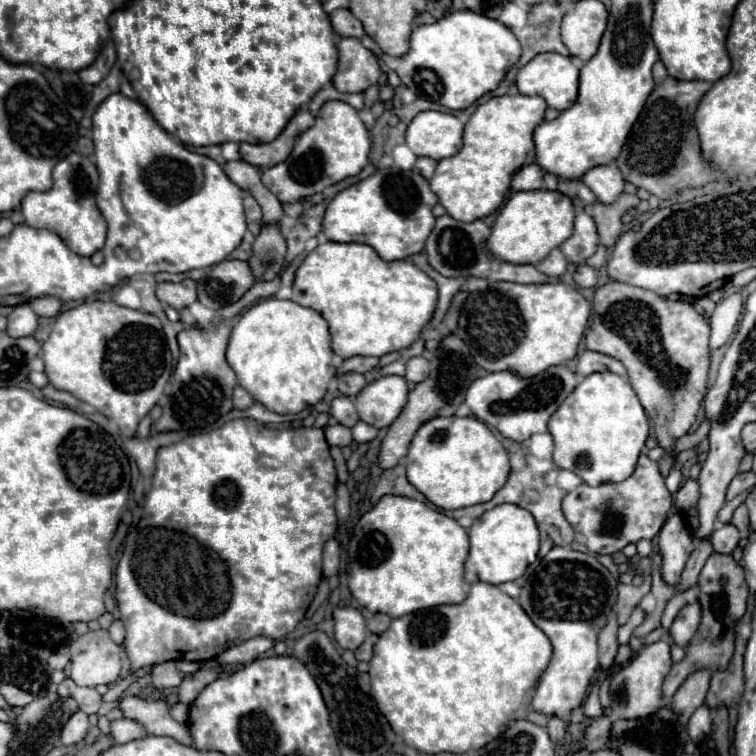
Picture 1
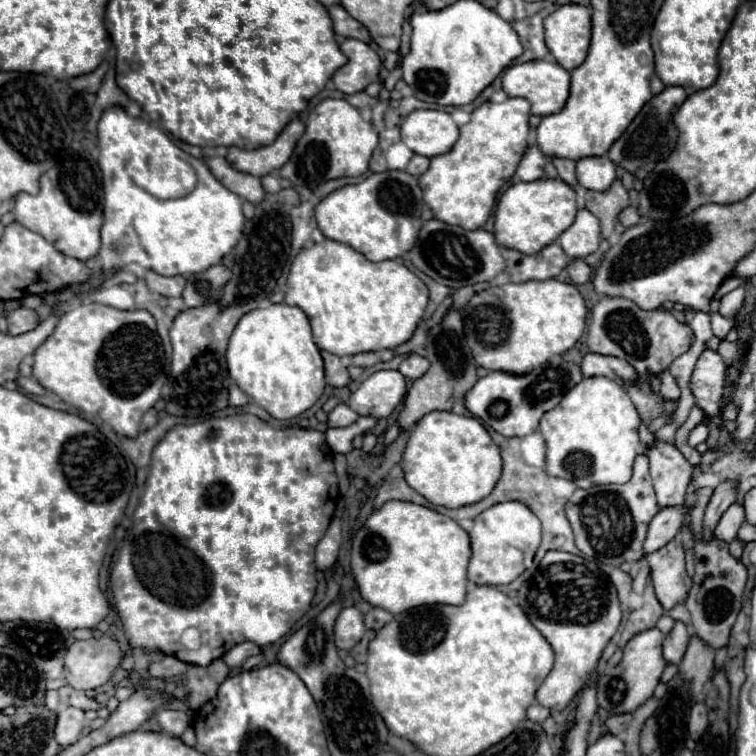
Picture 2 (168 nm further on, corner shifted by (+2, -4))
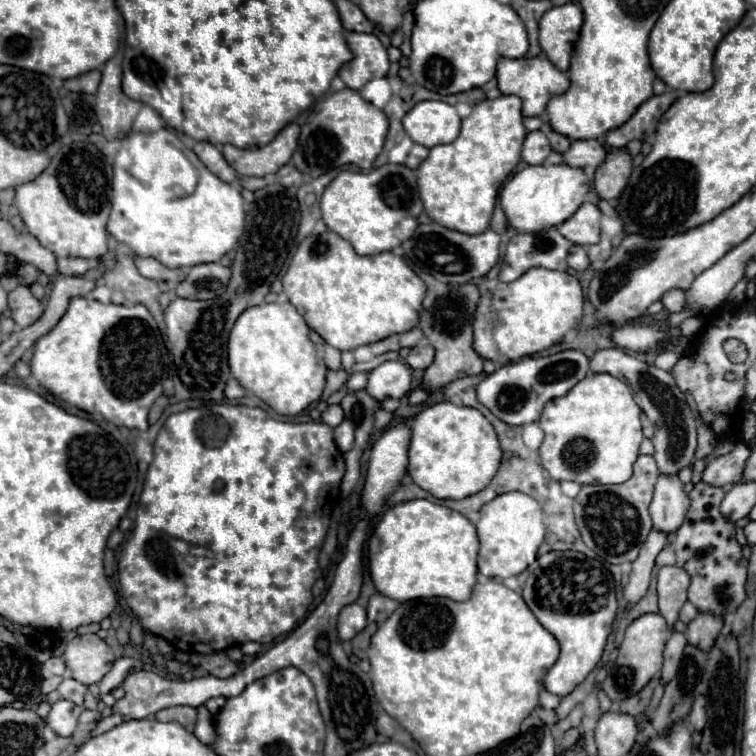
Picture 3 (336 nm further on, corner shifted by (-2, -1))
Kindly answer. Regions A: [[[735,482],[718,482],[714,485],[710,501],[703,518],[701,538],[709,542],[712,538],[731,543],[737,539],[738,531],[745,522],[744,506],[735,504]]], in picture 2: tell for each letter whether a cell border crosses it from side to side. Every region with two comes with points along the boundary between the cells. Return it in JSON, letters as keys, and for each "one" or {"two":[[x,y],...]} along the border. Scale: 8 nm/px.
{"A":{"two":[[734,504],[719,518],[713,531],[714,537]]}}

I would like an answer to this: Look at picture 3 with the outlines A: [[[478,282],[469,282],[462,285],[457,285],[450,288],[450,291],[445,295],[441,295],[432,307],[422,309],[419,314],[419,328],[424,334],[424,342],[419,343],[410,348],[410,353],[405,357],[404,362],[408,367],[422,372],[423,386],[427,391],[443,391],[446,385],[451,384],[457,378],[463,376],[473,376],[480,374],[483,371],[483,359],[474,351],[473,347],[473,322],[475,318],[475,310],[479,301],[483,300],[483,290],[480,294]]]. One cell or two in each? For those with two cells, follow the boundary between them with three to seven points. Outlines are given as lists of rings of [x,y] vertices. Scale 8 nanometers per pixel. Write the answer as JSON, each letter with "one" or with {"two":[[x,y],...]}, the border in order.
{"A":{"two":[[424,342],[428,342],[434,349],[434,356],[431,363],[422,372]]}}

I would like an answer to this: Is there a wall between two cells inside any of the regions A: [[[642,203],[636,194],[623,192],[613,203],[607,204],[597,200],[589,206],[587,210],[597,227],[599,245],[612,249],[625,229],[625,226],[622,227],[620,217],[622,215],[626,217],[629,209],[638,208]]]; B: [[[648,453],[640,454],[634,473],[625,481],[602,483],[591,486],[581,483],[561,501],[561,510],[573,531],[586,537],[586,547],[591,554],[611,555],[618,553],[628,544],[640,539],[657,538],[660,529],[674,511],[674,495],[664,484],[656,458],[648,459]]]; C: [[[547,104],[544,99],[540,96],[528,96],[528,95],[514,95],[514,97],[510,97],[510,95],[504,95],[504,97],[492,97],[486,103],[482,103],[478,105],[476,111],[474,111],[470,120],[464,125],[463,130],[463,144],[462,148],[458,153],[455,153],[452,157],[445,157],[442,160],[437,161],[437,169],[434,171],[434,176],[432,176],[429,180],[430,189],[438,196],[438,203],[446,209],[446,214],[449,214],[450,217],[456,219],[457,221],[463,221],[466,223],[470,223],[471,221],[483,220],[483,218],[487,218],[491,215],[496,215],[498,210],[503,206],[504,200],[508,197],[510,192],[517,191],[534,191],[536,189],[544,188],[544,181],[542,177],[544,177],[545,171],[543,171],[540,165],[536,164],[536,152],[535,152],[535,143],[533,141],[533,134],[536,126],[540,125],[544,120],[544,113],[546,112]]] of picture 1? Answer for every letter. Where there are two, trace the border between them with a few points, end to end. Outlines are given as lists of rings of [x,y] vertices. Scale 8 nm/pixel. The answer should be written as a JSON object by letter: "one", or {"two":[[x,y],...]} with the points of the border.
{"A":"one","B":"one","C":{"two":[[534,162],[524,164],[511,177],[510,191]]}}

